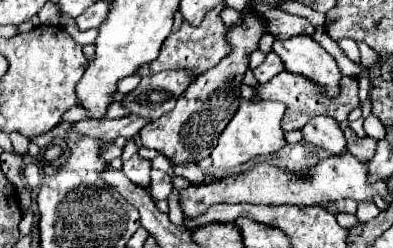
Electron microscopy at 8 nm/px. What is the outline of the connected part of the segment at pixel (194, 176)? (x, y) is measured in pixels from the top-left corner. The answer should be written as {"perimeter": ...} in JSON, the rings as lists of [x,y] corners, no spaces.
{"perimeter":[[[180,164],[180,166],[176,166],[174,168],[174,172],[172,172],[174,176],[182,176],[182,178],[186,178],[188,182],[192,182],[192,184],[202,184],[204,182],[204,172],[198,168],[198,164]]]}

